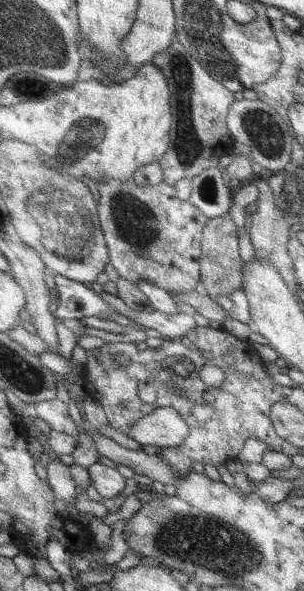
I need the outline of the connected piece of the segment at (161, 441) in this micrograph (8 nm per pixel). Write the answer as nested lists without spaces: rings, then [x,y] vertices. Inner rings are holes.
[[[171,406],[155,408],[136,422],[131,423],[127,435],[148,450],[179,448],[187,437],[187,422]]]

